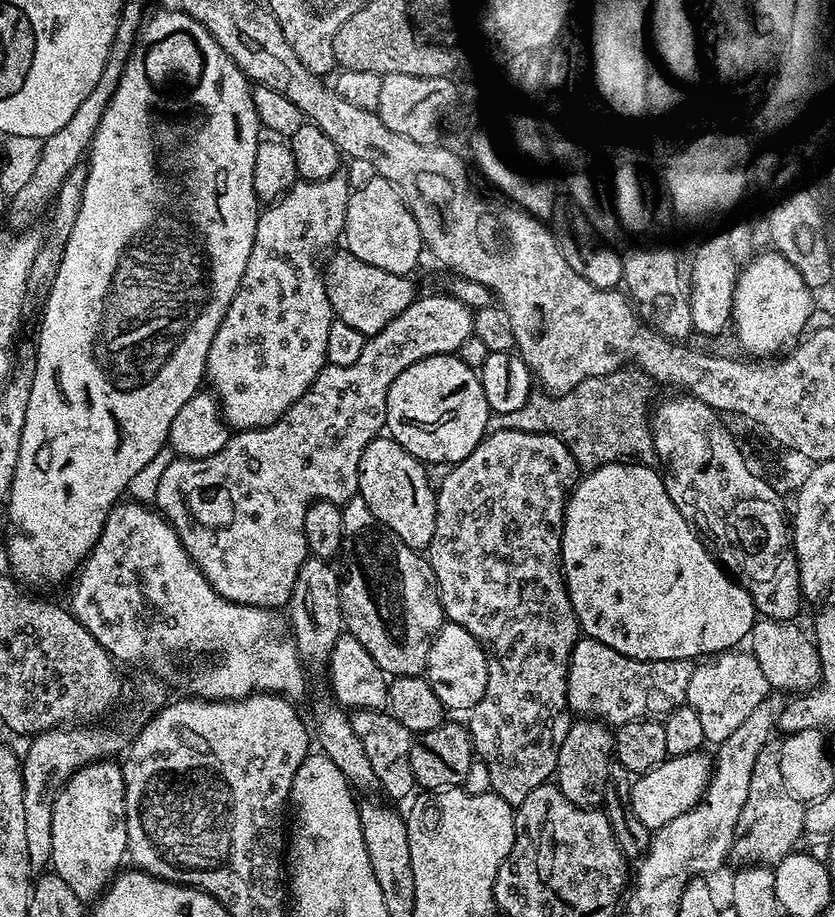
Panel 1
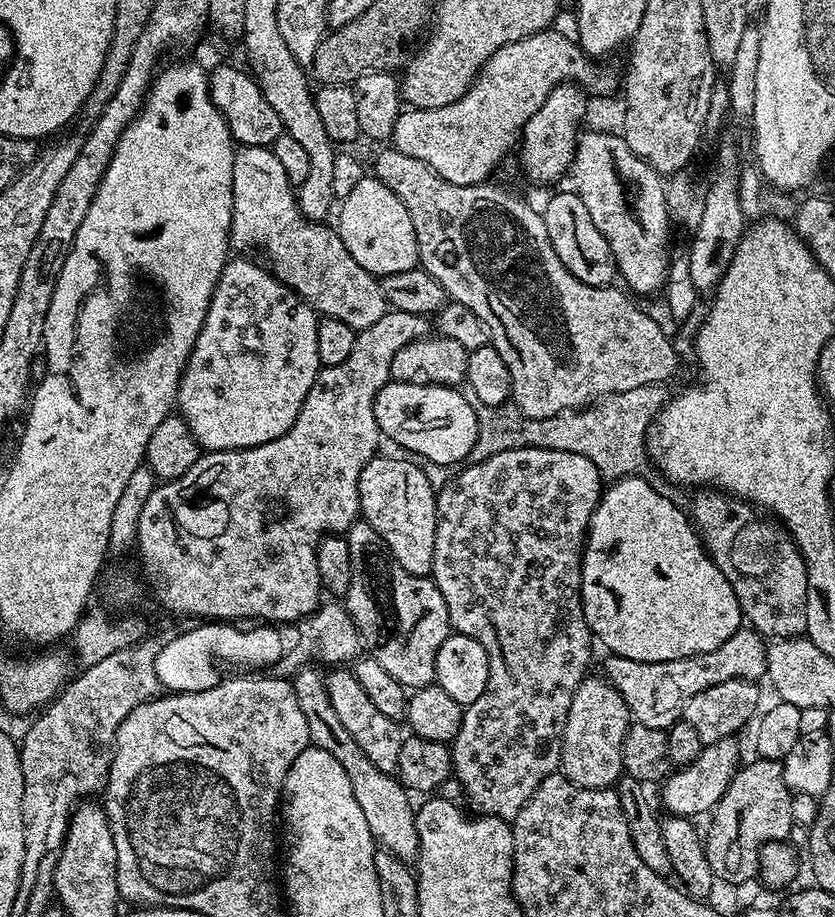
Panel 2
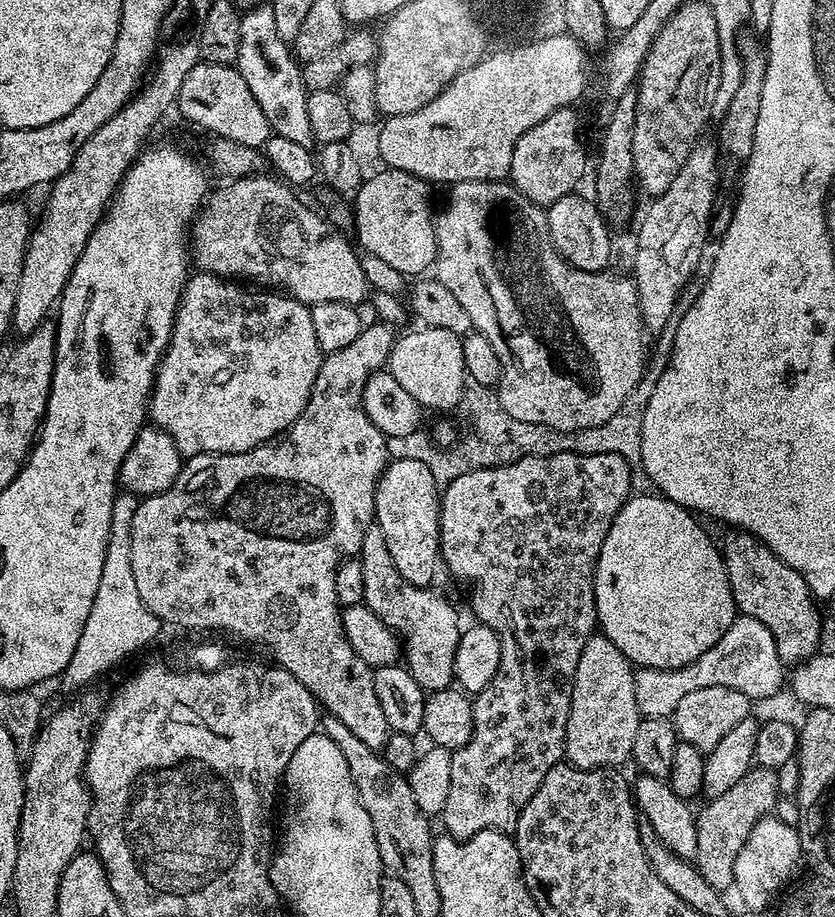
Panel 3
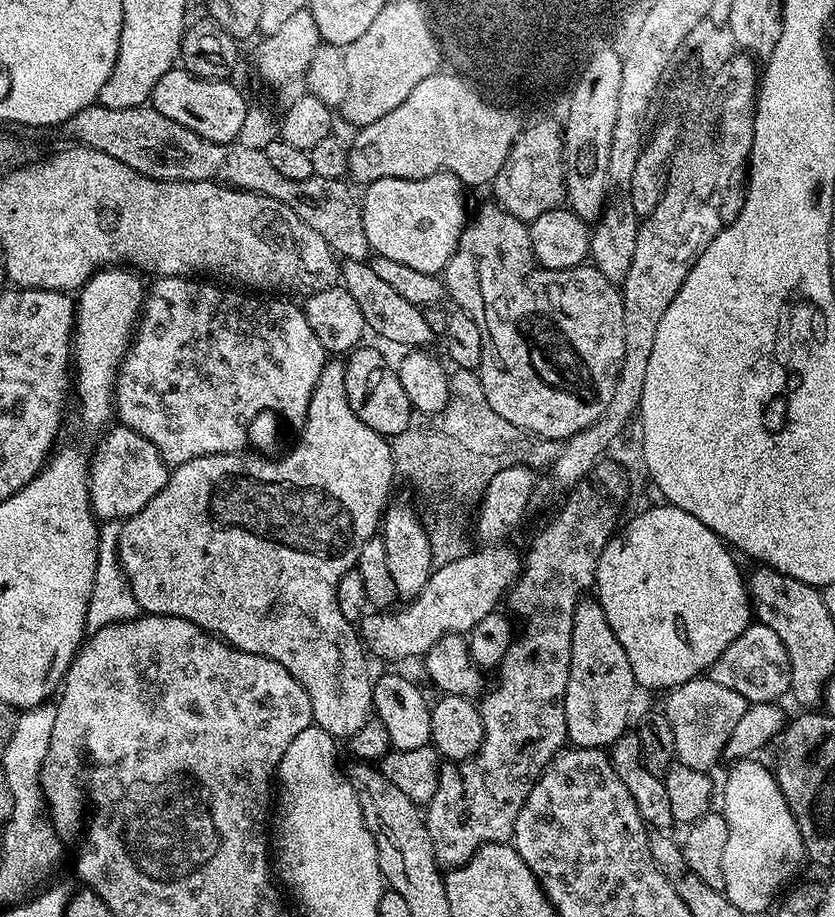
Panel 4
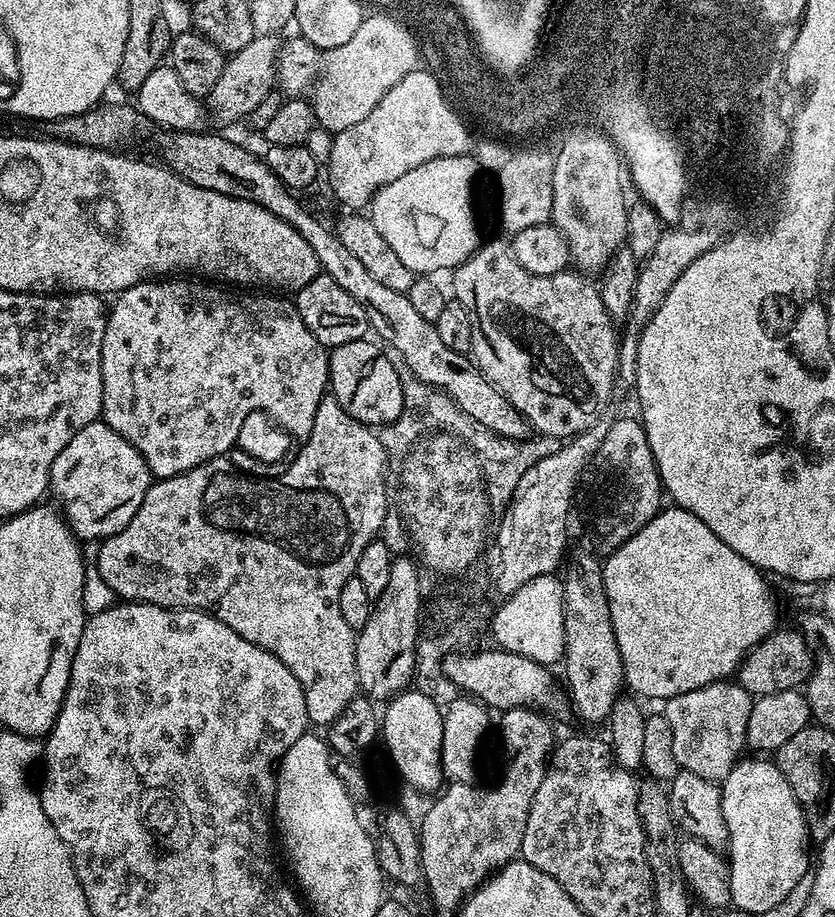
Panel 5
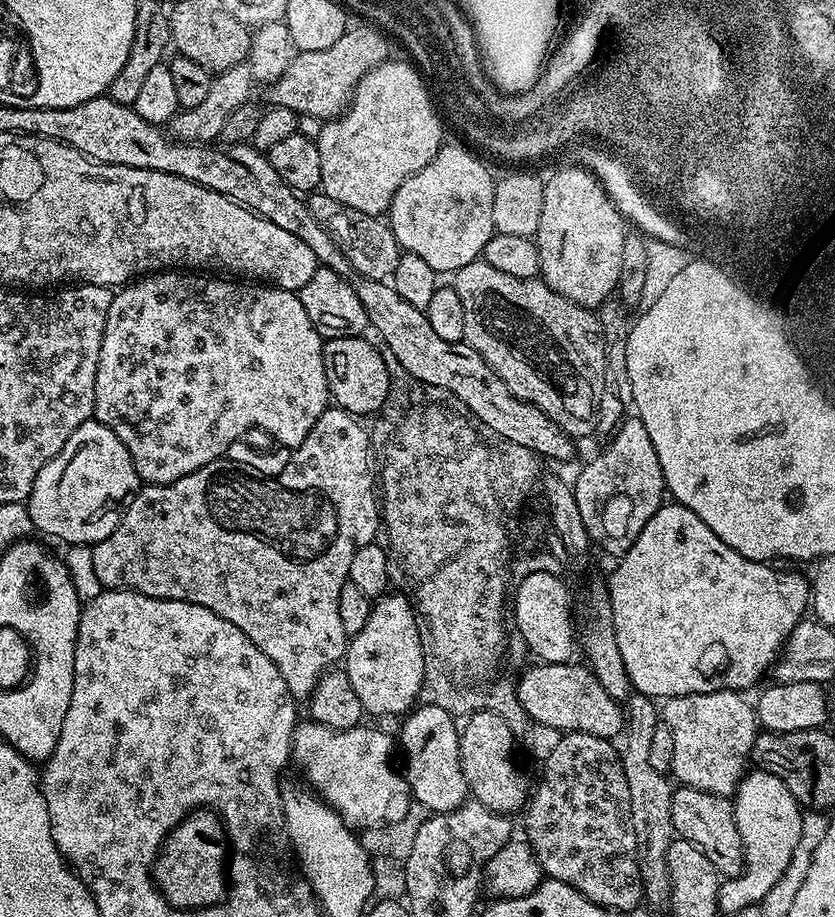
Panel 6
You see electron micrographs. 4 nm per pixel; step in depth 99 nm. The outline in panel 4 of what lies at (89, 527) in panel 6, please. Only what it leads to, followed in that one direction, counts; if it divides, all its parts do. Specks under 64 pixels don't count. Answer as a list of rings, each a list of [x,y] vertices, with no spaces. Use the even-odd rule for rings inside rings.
[[[116,426],[113,432],[107,432],[103,433],[103,435],[105,434],[104,441],[101,442],[96,457],[93,455],[88,465],[88,486],[92,494],[92,512],[104,522],[109,520],[123,522],[129,516],[138,514],[138,510],[142,510],[142,506],[146,506],[146,502],[150,502],[150,498],[154,498],[154,494],[158,494],[158,490],[162,490],[162,486],[166,486],[170,465],[164,461],[162,454],[158,454],[158,448],[154,446],[154,442],[150,442],[150,438],[123,426]]]

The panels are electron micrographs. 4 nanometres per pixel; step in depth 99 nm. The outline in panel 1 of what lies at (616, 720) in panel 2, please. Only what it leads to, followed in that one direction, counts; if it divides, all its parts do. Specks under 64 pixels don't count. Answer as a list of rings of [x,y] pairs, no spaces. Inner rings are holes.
[[[580,718],[572,723],[566,738],[562,738],[562,750],[558,750],[558,766],[554,783],[566,794],[570,802],[579,808],[595,808],[603,801],[604,784],[614,760],[614,732],[609,725],[595,718]]]

